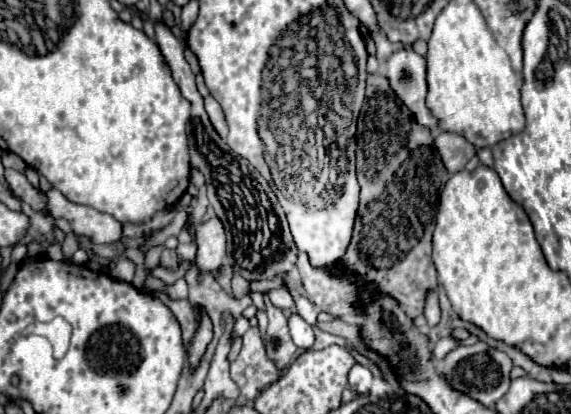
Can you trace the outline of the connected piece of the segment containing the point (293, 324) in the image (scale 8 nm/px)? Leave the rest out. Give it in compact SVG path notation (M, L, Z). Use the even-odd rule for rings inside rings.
M299 314L289 316L289 328L291 328L291 338L297 344L297 348L309 350L313 346L313 342L315 342L313 328Z

